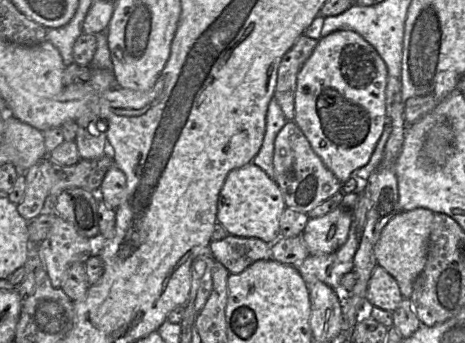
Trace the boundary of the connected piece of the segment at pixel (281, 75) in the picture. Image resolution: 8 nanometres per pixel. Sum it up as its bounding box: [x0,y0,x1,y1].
[274,37,318,121]

